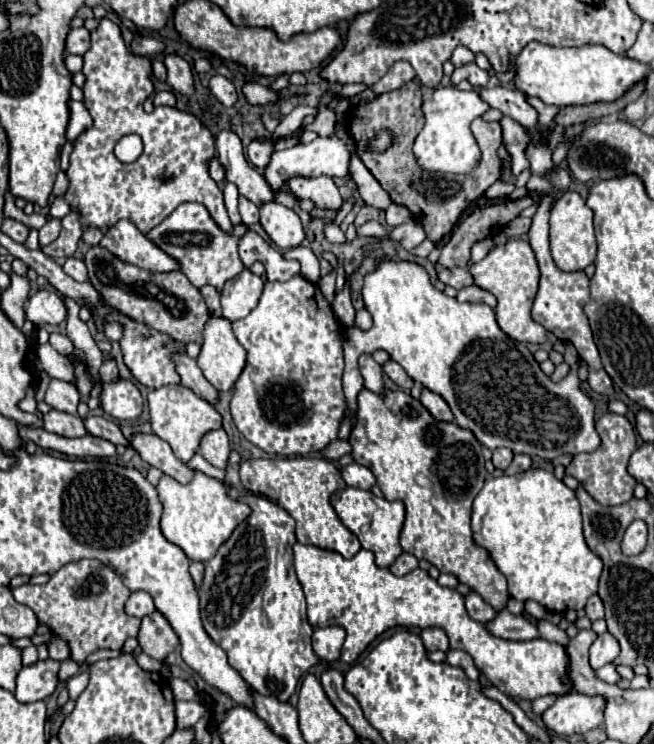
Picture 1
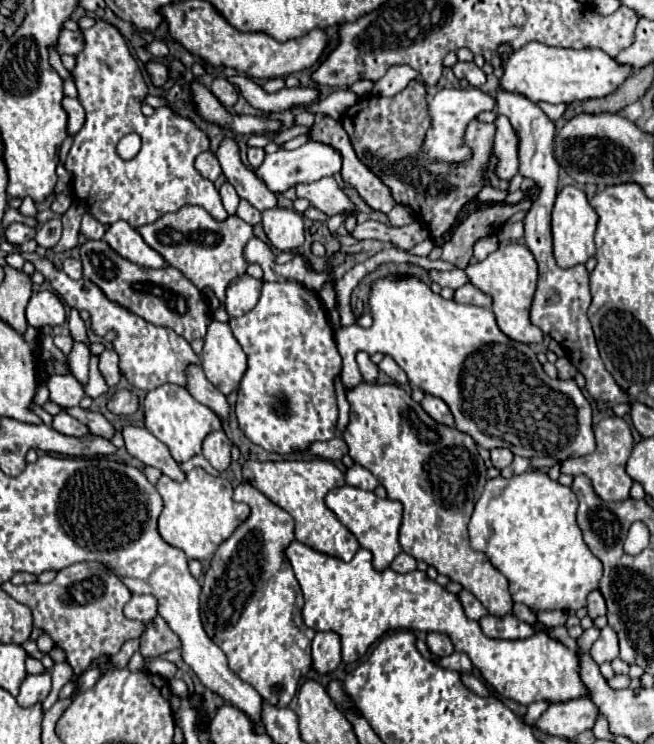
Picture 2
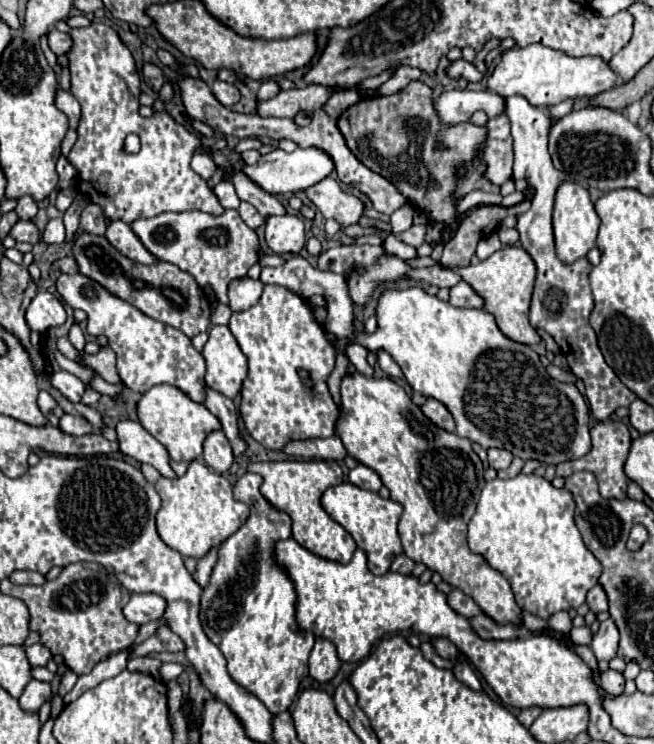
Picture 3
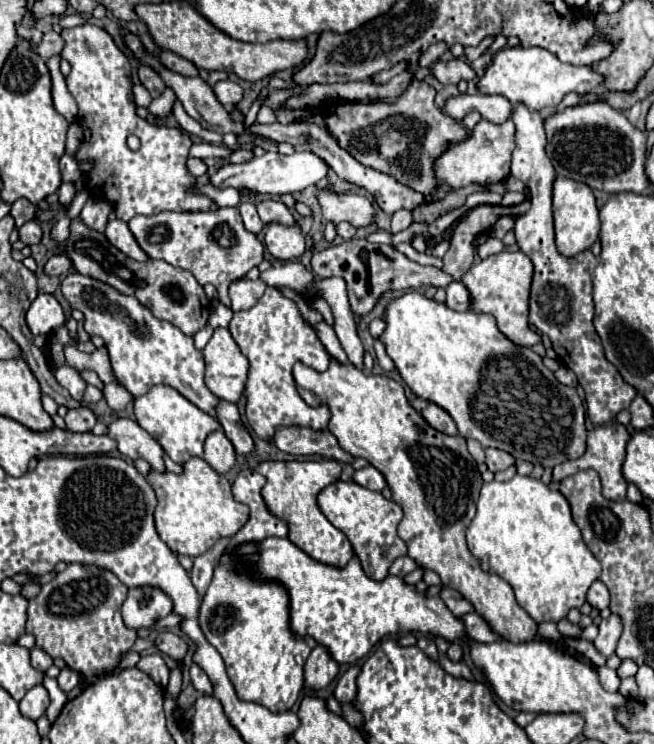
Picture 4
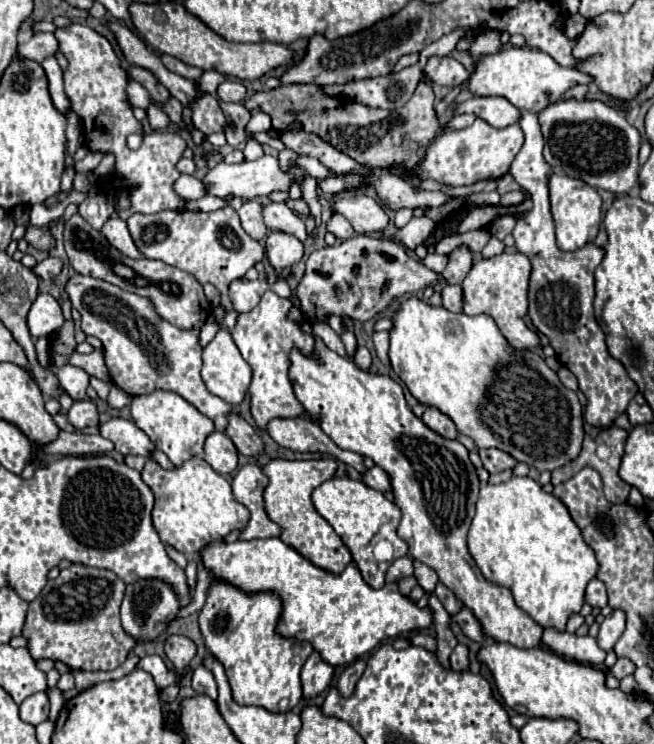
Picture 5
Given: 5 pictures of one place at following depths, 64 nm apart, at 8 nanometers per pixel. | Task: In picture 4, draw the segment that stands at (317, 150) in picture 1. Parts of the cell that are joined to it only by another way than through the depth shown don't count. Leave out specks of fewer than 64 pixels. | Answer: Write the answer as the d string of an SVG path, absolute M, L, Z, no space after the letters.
M266 152L260 158L254 158L252 162L246 164L224 164L210 180L218 188L250 188L258 194L270 194L270 196L282 196L282 194L292 194L300 192L308 186L318 184L322 178L326 178L330 166L316 156L314 152L294 152L290 156L284 156L280 152Z

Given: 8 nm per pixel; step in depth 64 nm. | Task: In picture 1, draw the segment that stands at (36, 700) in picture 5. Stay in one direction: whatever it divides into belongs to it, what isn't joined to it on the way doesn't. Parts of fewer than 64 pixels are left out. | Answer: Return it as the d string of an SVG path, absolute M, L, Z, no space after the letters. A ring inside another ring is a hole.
M38 660L34 664L22 666L22 670L16 676L16 690L14 696L18 702L36 702L46 700L50 694L54 694L58 686L58 660ZM48 672L48 676L46 676Z

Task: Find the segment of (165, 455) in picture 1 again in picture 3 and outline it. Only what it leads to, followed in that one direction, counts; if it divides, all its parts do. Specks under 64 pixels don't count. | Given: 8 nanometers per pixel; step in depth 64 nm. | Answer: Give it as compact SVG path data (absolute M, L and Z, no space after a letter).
M122 420L118 422L116 432L120 440L120 450L126 456L136 458L138 462L144 462L144 464L152 464L166 478L178 478L170 466L168 450L152 434L148 434L140 426L140 422Z

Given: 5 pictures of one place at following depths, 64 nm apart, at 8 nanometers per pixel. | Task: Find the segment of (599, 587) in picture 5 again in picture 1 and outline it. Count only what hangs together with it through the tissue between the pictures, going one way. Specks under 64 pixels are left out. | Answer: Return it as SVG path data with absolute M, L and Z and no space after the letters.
M598 594L590 596L590 600L588 600L588 604L586 604L586 616L588 616L592 622L604 618L604 606L602 606L602 600L600 600Z

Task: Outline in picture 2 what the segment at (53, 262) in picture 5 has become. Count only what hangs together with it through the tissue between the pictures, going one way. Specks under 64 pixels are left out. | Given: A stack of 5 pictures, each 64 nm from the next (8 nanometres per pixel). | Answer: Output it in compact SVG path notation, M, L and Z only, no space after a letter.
M66 258L64 264L62 264L62 270L74 280L82 278L82 262L78 258Z

